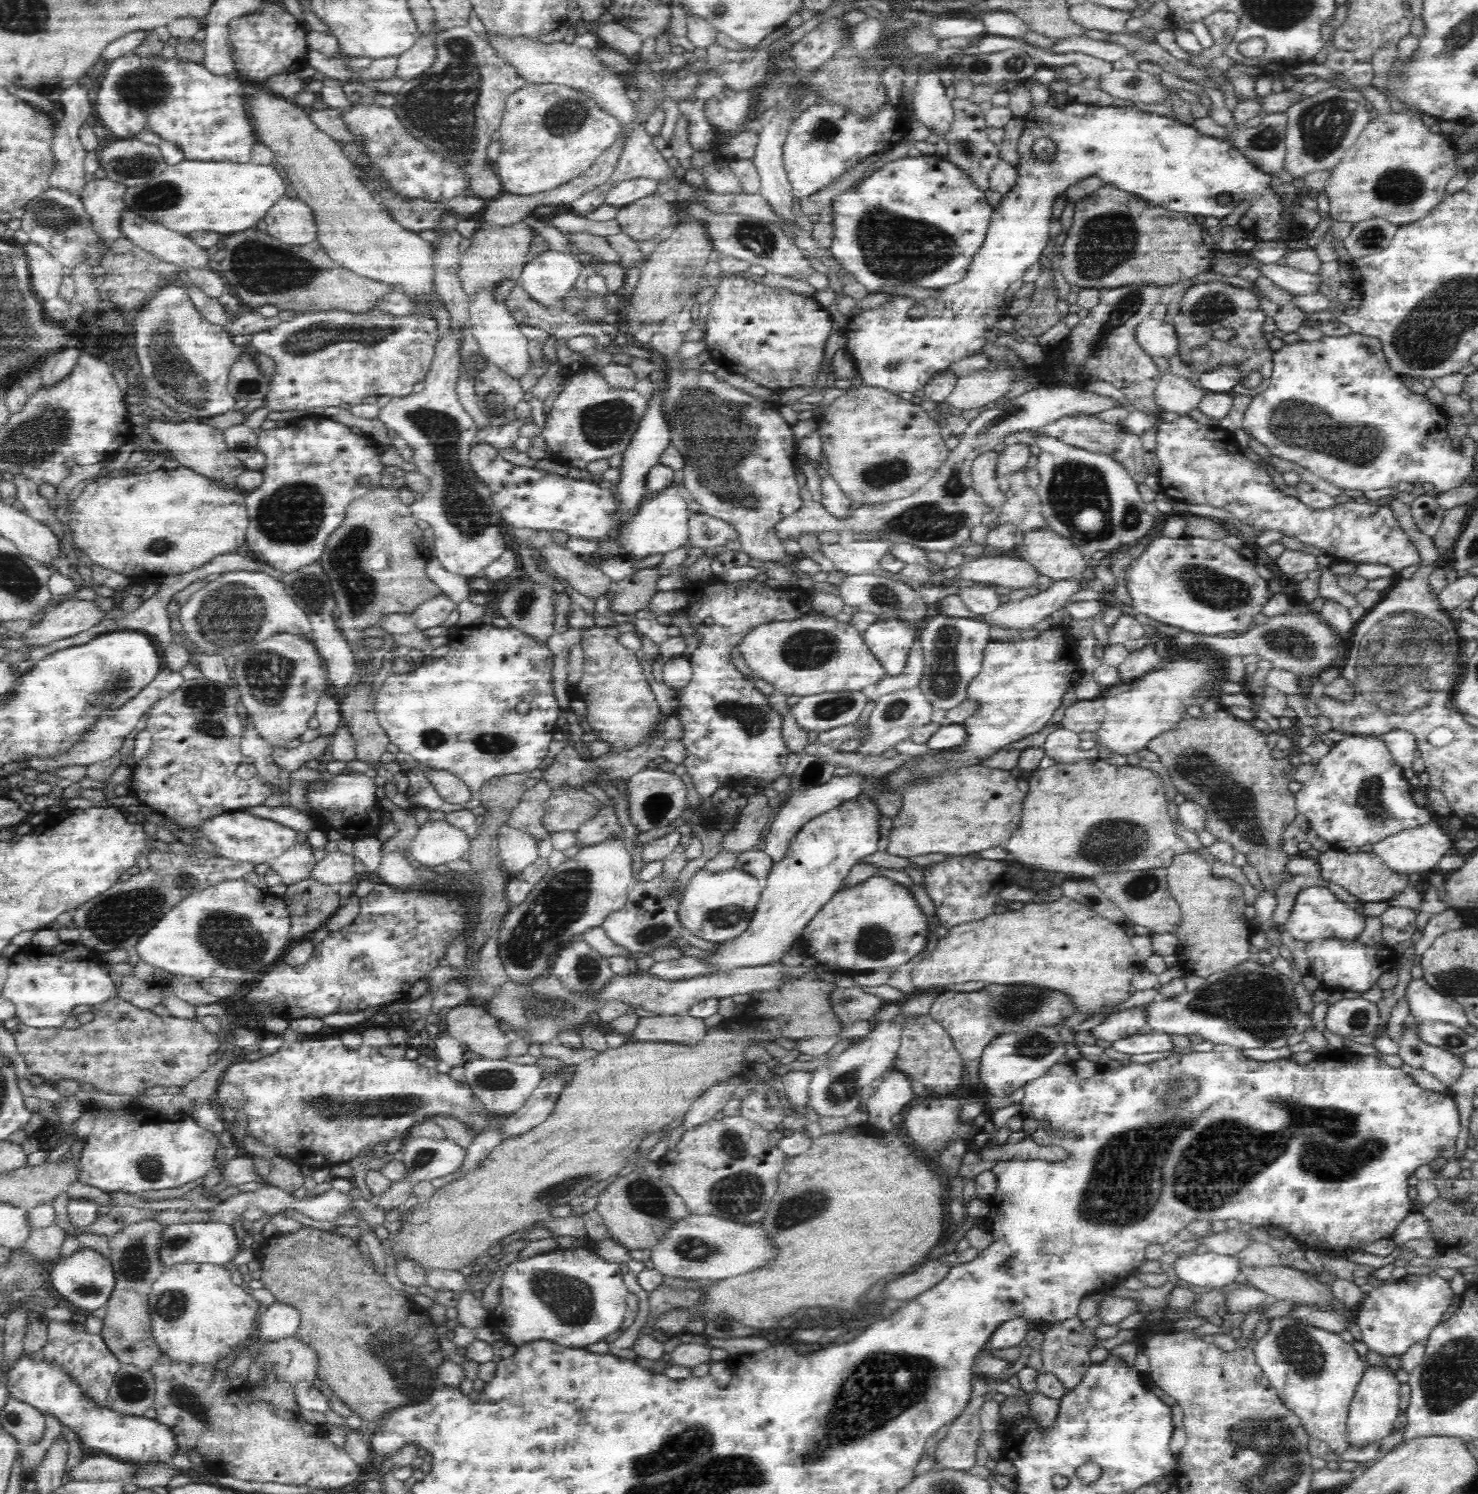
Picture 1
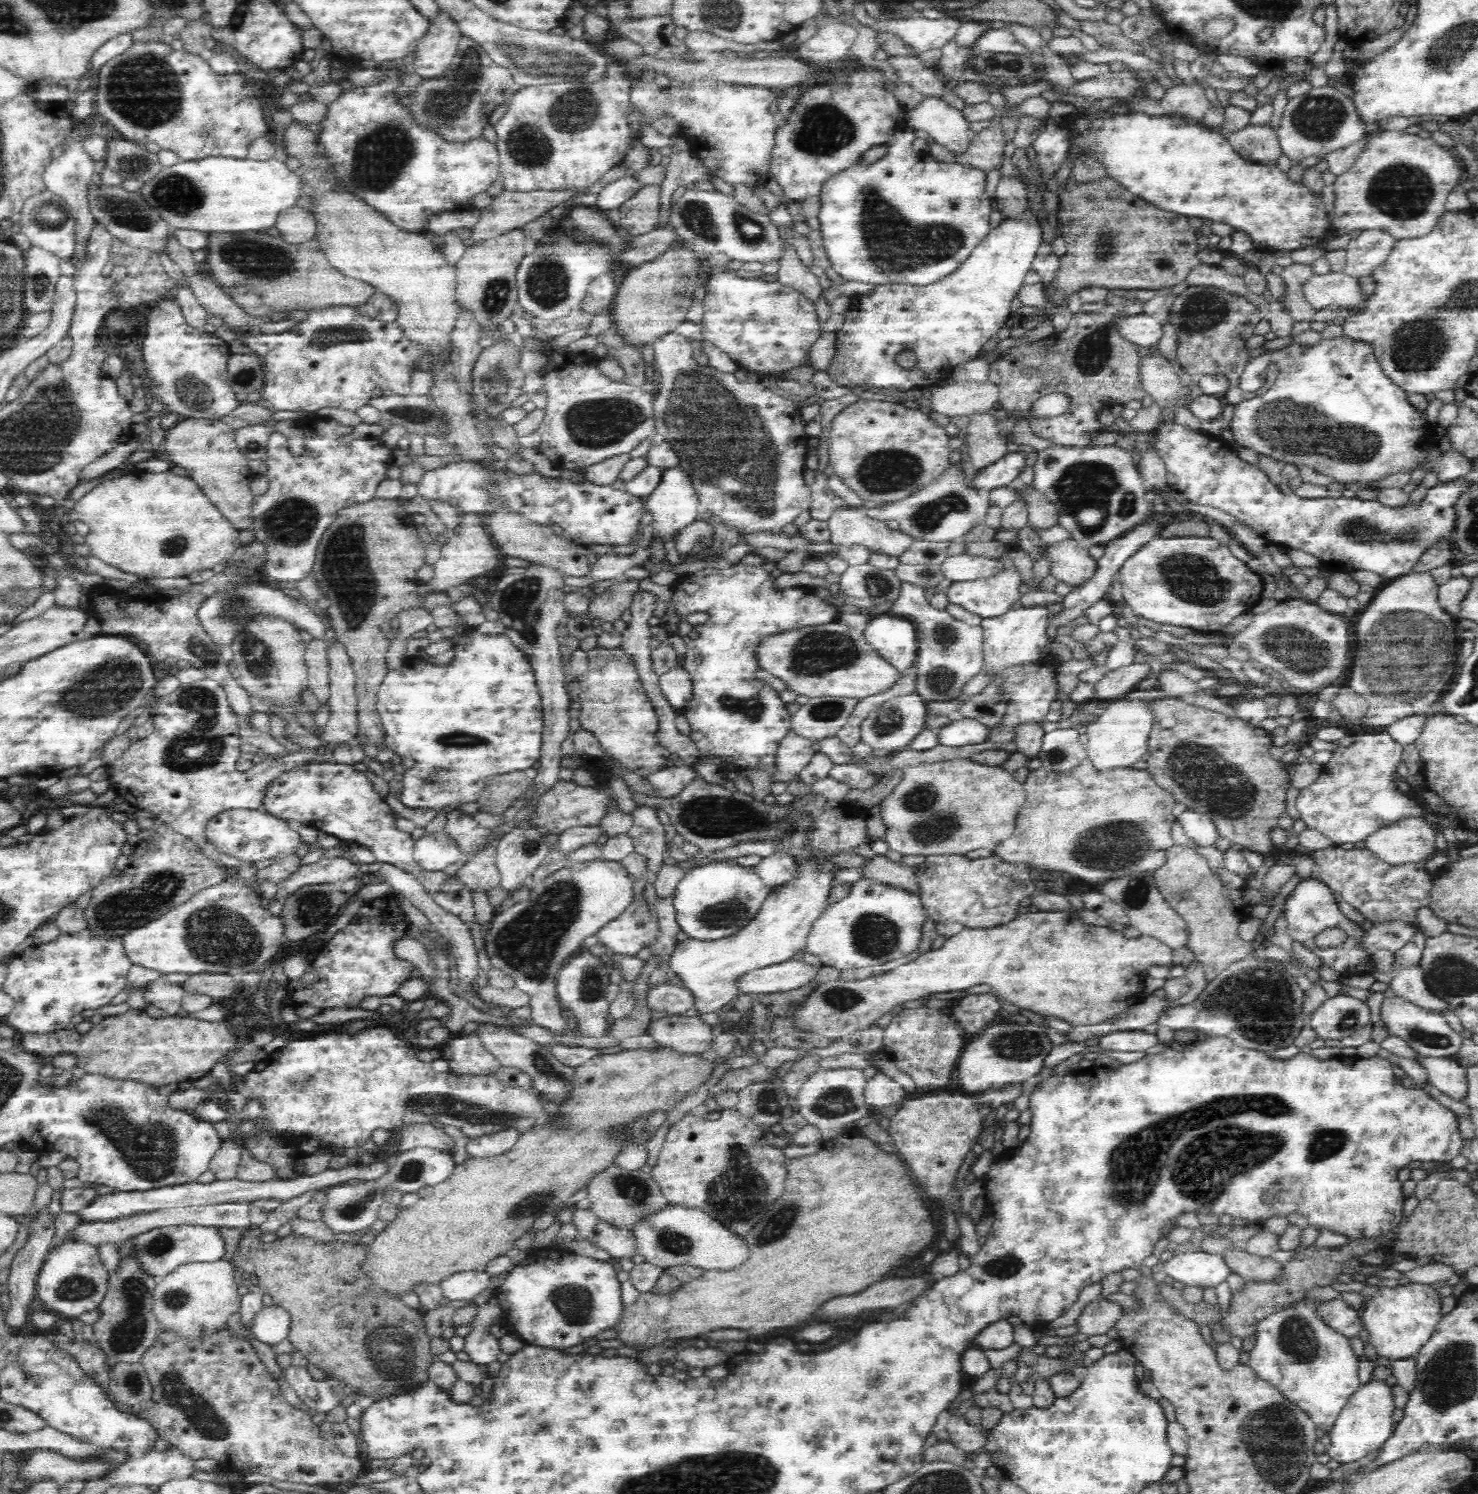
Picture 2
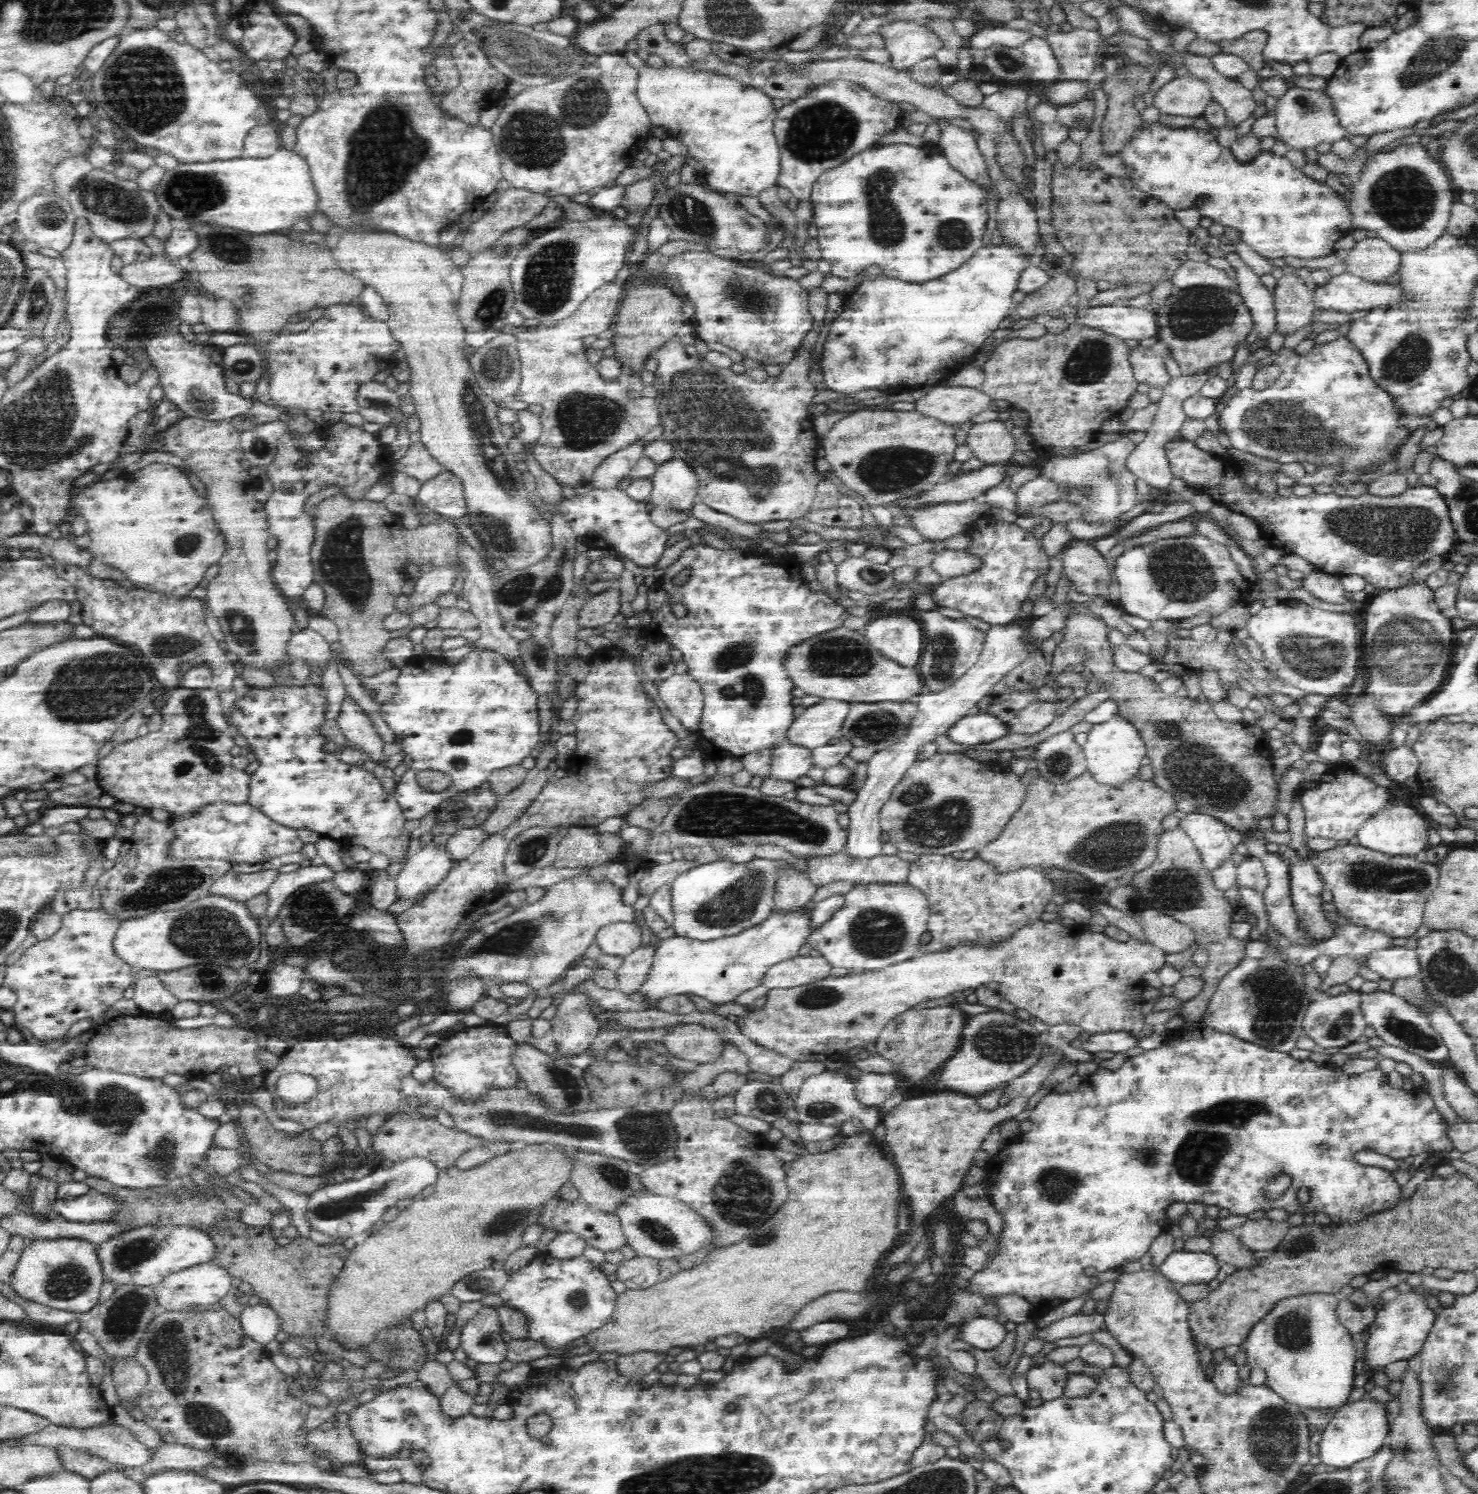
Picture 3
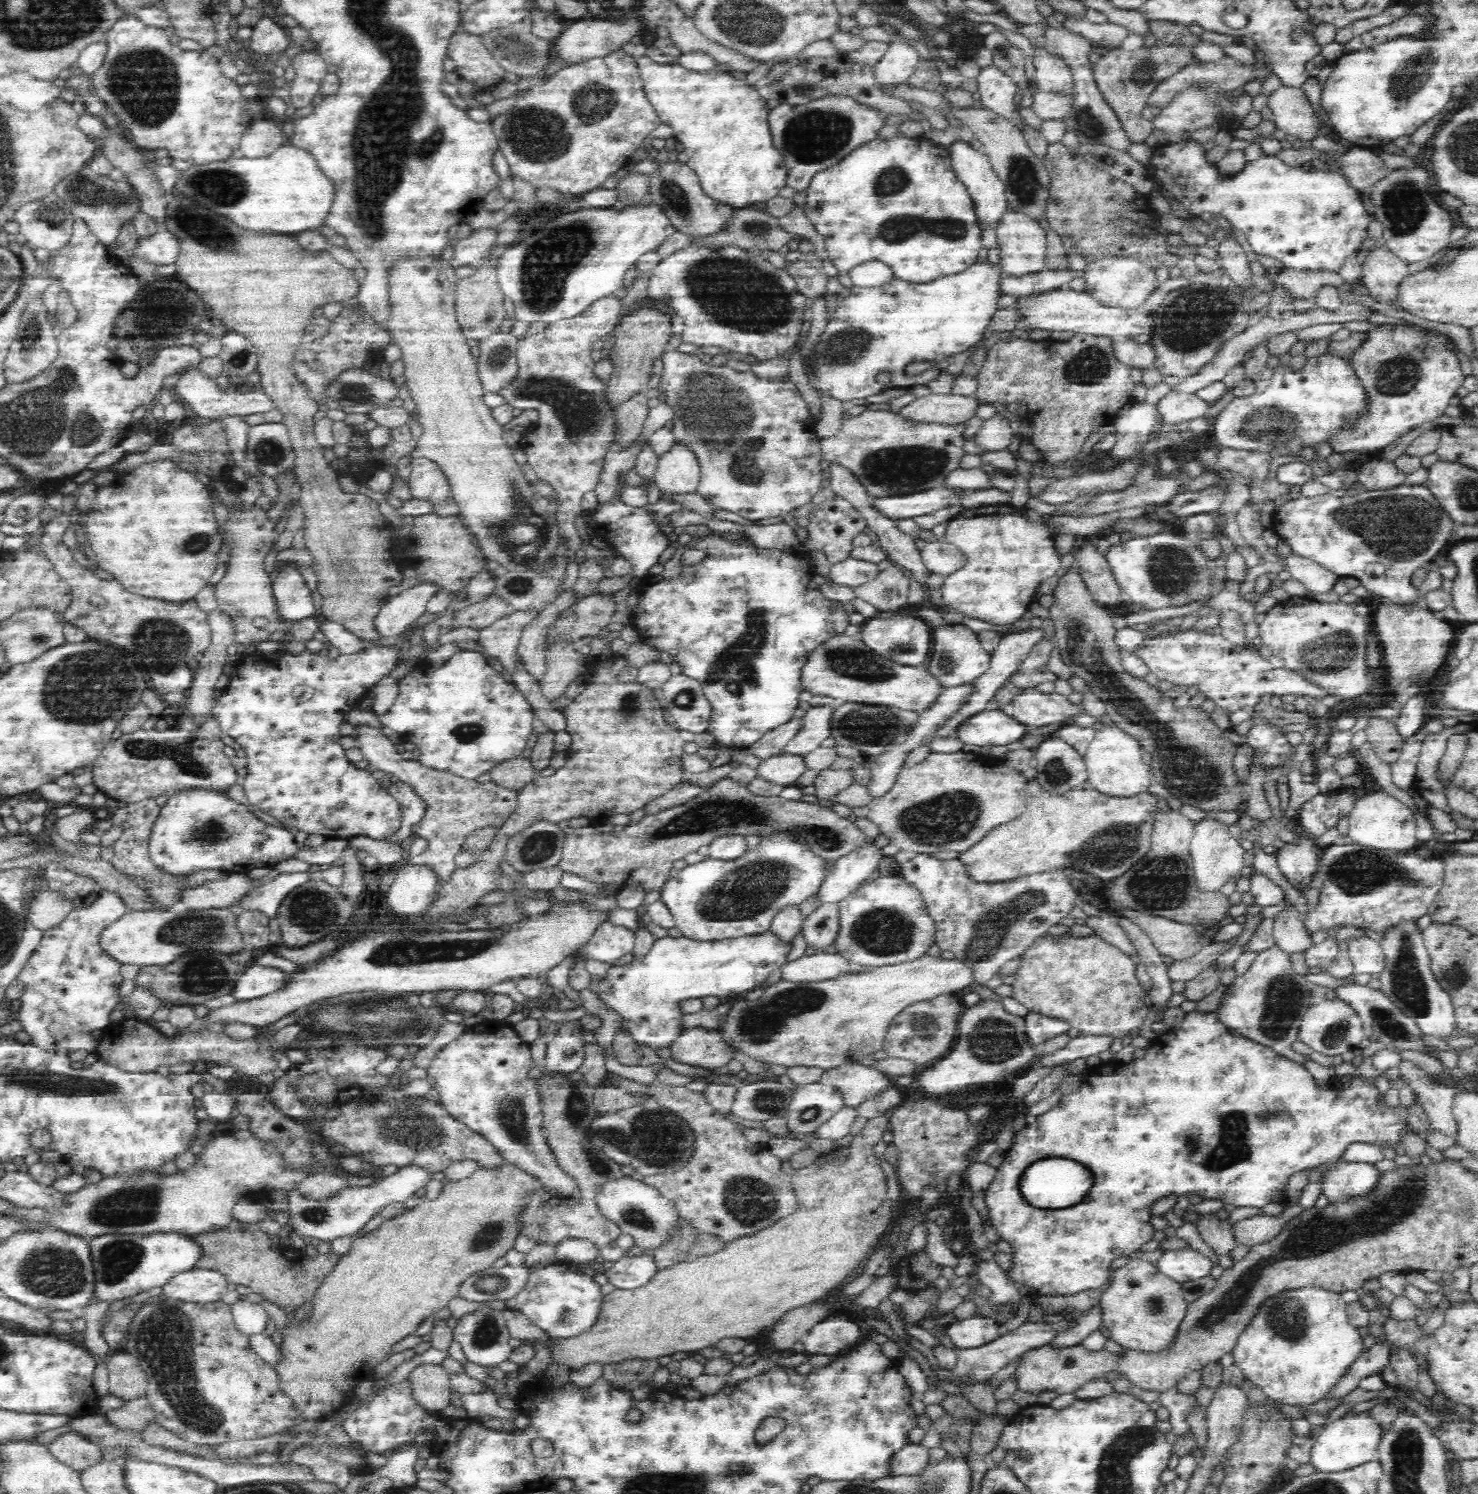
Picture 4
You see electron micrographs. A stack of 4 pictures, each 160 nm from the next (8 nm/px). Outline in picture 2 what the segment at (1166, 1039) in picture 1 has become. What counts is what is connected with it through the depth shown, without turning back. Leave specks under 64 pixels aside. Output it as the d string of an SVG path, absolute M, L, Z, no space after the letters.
M1116 1031L1101 1036L1098 1046L1102 1050L1116 1050L1116 1052L1144 1052L1151 1046L1158 1044L1157 1034L1142 1031Z

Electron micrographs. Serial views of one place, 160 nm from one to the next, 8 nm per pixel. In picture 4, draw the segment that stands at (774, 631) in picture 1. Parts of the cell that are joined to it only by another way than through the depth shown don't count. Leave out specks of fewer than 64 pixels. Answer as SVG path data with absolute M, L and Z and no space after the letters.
M843 633L824 642L822 646L814 648L814 651L810 652L810 656L808 656L808 662L802 668L801 680L804 691L808 691L814 696L820 695L836 699L837 704L854 702L877 707L898 708L916 712L919 716L930 711L945 692L943 682L940 682L939 678L933 676L926 668L908 668L908 666L894 664L894 662L888 662L888 659L878 656L864 644L861 633L853 636Z

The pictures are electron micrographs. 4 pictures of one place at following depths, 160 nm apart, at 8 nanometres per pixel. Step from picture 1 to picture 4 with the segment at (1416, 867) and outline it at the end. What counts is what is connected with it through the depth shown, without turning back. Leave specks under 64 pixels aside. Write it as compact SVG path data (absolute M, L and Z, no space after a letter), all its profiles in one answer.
M1383 788L1357 796L1349 814L1348 837L1352 838L1354 844L1395 853L1410 852L1421 845L1416 838L1417 826L1413 811Z

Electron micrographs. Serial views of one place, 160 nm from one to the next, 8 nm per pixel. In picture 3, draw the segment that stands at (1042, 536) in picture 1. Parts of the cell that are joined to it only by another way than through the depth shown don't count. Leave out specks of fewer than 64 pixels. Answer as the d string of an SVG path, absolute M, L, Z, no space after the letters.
M1076 540L1062 554L1063 574L1080 594L1108 600L1112 572L1105 558L1089 541Z

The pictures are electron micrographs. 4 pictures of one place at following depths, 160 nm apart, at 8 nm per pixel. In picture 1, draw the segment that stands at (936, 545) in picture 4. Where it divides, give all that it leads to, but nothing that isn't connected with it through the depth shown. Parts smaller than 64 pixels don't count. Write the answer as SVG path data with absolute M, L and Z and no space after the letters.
M982 555L976 557L976 560L960 563L958 578L1018 590L1034 585L1038 571L1016 555Z

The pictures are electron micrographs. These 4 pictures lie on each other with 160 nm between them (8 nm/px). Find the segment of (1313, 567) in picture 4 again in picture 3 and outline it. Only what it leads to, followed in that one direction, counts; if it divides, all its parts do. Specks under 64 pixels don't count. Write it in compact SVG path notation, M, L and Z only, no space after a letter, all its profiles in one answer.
M1314 569L1301 580L1302 589L1310 592L1314 598L1330 602L1330 604L1342 604L1347 601L1344 597L1342 584L1339 575L1325 573L1322 570Z

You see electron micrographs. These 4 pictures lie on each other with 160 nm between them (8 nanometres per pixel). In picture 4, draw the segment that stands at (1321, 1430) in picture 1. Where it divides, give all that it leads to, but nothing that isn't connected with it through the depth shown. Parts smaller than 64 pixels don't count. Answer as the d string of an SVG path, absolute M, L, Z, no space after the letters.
M1312 1285L1272 1297L1240 1333L1231 1352L1233 1364L1269 1401L1290 1406L1314 1404L1363 1352L1362 1336L1348 1322L1346 1308L1340 1293Z

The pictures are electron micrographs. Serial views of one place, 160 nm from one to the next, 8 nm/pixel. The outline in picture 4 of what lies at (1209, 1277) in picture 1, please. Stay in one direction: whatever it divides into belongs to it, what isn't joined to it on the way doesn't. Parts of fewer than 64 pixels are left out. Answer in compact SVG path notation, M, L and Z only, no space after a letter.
M1190 1247L1163 1250L1158 1259L1158 1270L1177 1283L1196 1280L1210 1274L1212 1260Z

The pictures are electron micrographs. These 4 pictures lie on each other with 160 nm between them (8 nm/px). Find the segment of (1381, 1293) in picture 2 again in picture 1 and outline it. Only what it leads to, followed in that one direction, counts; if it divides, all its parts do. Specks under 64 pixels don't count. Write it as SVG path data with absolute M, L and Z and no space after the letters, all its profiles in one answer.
M1408 1274L1394 1283L1375 1288L1355 1309L1354 1321L1362 1333L1362 1342L1383 1359L1402 1356L1410 1346L1425 1342L1433 1328L1442 1322L1442 1314L1450 1306L1453 1294L1449 1281L1438 1275Z

